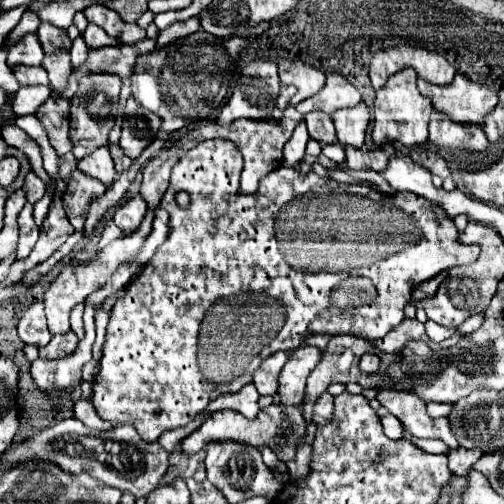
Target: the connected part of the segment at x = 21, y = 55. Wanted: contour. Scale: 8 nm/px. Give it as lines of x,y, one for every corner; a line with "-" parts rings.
27,34
23,36
21,42
17,42
7,56
7,66
13,70
17,66
41,66
43,62
43,48
37,40
37,34

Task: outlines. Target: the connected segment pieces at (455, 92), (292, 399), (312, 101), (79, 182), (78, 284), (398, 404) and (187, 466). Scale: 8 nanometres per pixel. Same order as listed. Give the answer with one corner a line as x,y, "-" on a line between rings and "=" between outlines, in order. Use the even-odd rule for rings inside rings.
455,74
451,86
431,86
421,78
417,80
417,86
419,92
433,102
437,112
465,126
479,126
483,118
497,106
497,94
493,90
471,82
461,74
=
301,346
289,352
287,366
283,366
283,374
279,376
279,400
283,406
303,406
305,382
321,358
323,352
313,346
=
327,74
327,84
323,86
323,90
299,102
297,110
301,114
313,112
313,110
333,114
343,108
355,108
359,102
361,102
361,94
347,82
347,78
339,74
-
323,108
329,108
329,110
323,110
=
75,170
71,174
71,182
67,186
63,200
65,200
65,212
67,212
75,230
83,230
91,202
95,198
99,198
105,190
107,188
99,180
93,180
79,170
=
147,210
147,214
141,226
131,235
121,238
121,240
114,240
101,250
101,254
97,254
95,258
81,262
81,264
69,264
63,268
63,272
51,282
49,290
45,292
45,314
47,314
47,324
49,324
49,332
53,336
57,334
67,334
69,332
69,312
73,310
73,306
77,306
79,302
85,300
87,294
99,290
105,286
105,282
111,278
111,274
125,262
137,258
137,254
141,252
142,245
147,236
152,230
152,223
154,219
154,211
=
383,390
377,394
377,400
393,416
397,416
415,438
435,438
443,440
451,448
459,448
457,438
451,430
451,422
447,418
433,420
425,410
425,402
415,394
=
201,450
199,454
187,458
185,454
179,454
179,452
173,452
169,456
169,472
173,474
173,478
193,478
197,482
203,482
205,480
205,452

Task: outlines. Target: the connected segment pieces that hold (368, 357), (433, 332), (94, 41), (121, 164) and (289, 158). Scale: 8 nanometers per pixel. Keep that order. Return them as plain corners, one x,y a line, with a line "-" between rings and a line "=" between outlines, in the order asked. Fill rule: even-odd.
367,352
361,356
361,362
359,362
359,368
365,372
365,374
377,374
379,368
381,368
381,358
373,352
=
427,320
425,326
427,326
427,336
429,336
433,342
443,342
443,340
451,338
453,334
457,334
455,328
443,328
443,326
435,324
433,320
=
89,24
83,32
83,40
89,48
105,48
105,46
119,46
117,38
107,36
107,32
95,24
=
109,144
109,150
111,150
111,154
113,154
115,170
117,170
117,172
125,172
125,170
133,164
133,160
131,160
131,158
127,158
127,156
123,154
123,150
121,150
121,146
119,146
119,144
=
301,120
299,126
295,128
293,136
289,138
289,142
287,142
285,148
283,148
283,164
285,164
285,166
297,166
297,162
299,162
299,160
303,158
303,154
305,154
307,140
309,140
309,134
307,134
305,122

